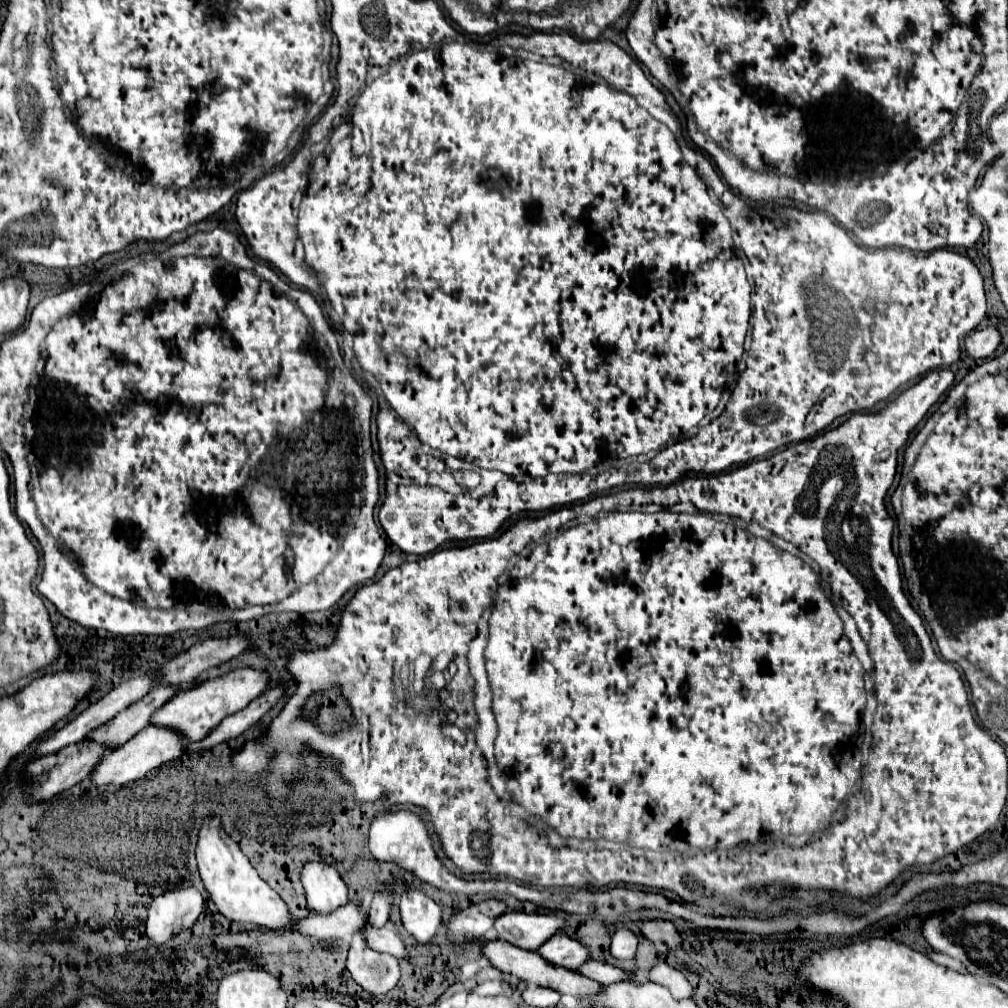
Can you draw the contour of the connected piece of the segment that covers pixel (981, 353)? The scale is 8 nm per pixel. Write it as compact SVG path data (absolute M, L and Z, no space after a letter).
M988 325L988 327L982 327L982 329L974 329L966 339L964 339L964 347L966 347L966 353L972 357L972 359L986 359L994 353L994 349L998 347L1000 343L1000 333L996 327Z

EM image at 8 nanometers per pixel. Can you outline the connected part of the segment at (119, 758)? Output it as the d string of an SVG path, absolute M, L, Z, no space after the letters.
M148 725L144 727L140 733L136 733L130 741L126 741L120 747L110 749L94 767L92 773L92 783L94 787L102 787L102 785L126 785L132 781L142 779L146 773L150 773L152 769L178 759L180 755L184 755L184 747L180 745L180 737L174 735L174 731L168 731L164 727L154 727Z

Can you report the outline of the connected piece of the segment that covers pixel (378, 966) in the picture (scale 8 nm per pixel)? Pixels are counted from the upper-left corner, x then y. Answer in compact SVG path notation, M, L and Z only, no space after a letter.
M362 931L354 933L348 951L348 965L352 979L368 993L388 993L400 979L398 959L392 955L376 953L368 947Z

